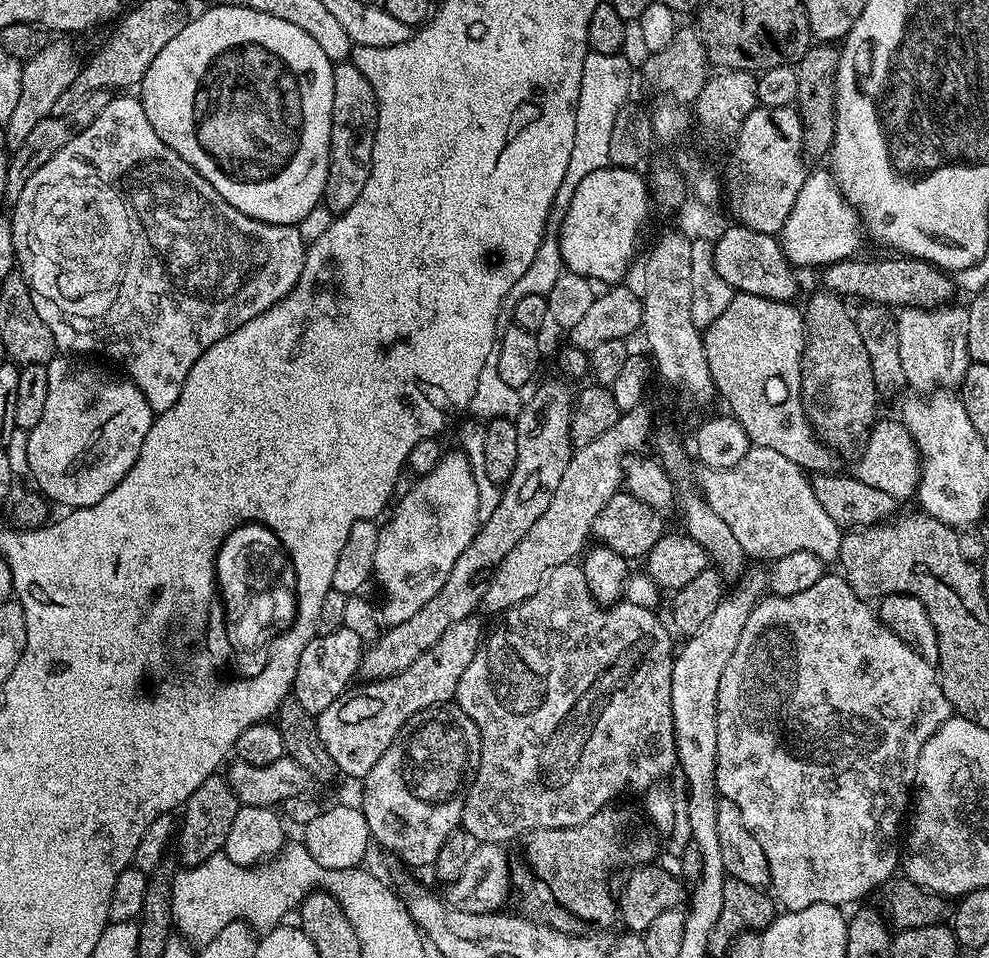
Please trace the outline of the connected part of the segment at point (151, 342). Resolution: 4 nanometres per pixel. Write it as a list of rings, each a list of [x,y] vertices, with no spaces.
[[[132,94],[113,95],[106,110],[102,110],[102,114],[98,114],[98,118],[94,118],[94,122],[90,122],[82,134],[66,142],[66,146],[62,146],[62,150],[58,150],[58,154],[54,154],[54,158],[50,158],[50,162],[46,162],[46,166],[34,174],[34,178],[24,183],[24,189],[15,197],[14,204],[16,209],[10,212],[10,219],[18,271],[28,279],[34,310],[38,310],[38,318],[50,326],[50,334],[54,334],[57,349],[68,354],[101,352],[117,360],[128,371],[125,372],[127,379],[136,384],[138,390],[142,390],[146,402],[156,414],[170,410],[170,406],[178,402],[178,394],[182,394],[190,366],[194,366],[194,362],[198,362],[198,358],[202,358],[202,354],[206,354],[214,342],[226,338],[226,334],[238,330],[238,326],[250,322],[250,318],[258,318],[258,314],[270,310],[270,306],[286,298],[302,274],[306,245],[300,237],[299,227],[267,224],[234,210],[234,206],[230,206],[230,202],[226,202],[226,198],[222,198],[222,194],[218,194],[218,190],[214,190],[214,186],[210,186],[210,182],[206,182],[206,178],[202,178],[202,174],[198,174],[190,162],[170,150],[170,146],[166,146],[166,142],[154,134],[154,126],[150,126],[150,118],[146,118],[142,102]]]

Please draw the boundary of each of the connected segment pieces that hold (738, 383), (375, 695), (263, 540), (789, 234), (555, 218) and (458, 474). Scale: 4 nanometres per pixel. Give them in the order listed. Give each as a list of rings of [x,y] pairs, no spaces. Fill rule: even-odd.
[[[736,292],[733,295],[730,306],[726,306],[726,310],[722,310],[722,314],[718,318],[714,318],[714,322],[710,322],[708,328],[703,329],[704,349],[706,350],[706,362],[710,366],[710,374],[712,382],[716,385],[716,391],[719,399],[728,403],[727,411],[740,423],[742,430],[746,430],[749,441],[757,448],[765,448],[766,450],[778,450],[778,454],[782,454],[785,458],[790,458],[790,462],[794,462],[798,467],[803,468],[809,474],[831,473],[833,449],[829,448],[823,440],[817,436],[813,430],[812,424],[806,418],[804,407],[800,401],[800,360],[804,357],[804,341],[806,339],[806,321],[803,311],[795,303],[787,300],[771,300],[765,296],[758,294],[746,294],[745,292]]]
[[[476,618],[454,622],[418,662],[406,666],[398,674],[385,680],[369,680],[361,688],[339,696],[322,714],[316,717],[318,734],[326,754],[334,758],[337,769],[348,776],[363,778],[374,770],[374,762],[386,754],[388,747],[398,739],[404,725],[422,710],[449,703],[455,697],[456,687],[474,654],[482,647],[480,624]]]
[[[244,516],[244,520],[236,520],[220,536],[216,552],[212,552],[212,596],[216,596],[220,632],[224,632],[224,656],[212,664],[212,684],[228,688],[228,684],[248,684],[248,680],[264,676],[264,668],[276,656],[276,644],[300,624],[300,572],[296,572],[296,556],[292,556],[284,536],[268,520]]]
[[[827,169],[812,171],[805,177],[794,208],[780,233],[781,248],[790,264],[796,268],[822,268],[840,260],[851,259],[862,240],[859,212],[841,194],[840,188]]]
[[[589,51],[586,62],[582,66],[582,86],[578,90],[576,107],[574,150],[570,150],[570,166],[566,166],[566,178],[562,178],[562,186],[558,186],[558,194],[554,194],[554,202],[548,215],[549,225],[558,226],[566,218],[570,198],[574,198],[574,190],[578,190],[578,182],[582,182],[586,174],[594,174],[594,170],[609,167],[610,134],[614,127],[614,118],[618,115],[618,110],[622,110],[622,106],[630,100],[626,57],[627,55],[624,54],[611,56]]]
[[[460,450],[445,451],[438,466],[415,483],[400,501],[395,501],[396,509],[394,504],[392,517],[380,528],[378,550],[374,550],[374,580],[384,591],[384,609],[379,609],[378,616],[388,626],[406,622],[442,590],[458,554],[470,546],[482,523],[478,485],[470,462]]]

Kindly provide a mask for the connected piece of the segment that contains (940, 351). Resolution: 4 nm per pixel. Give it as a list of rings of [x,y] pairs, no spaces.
[[[901,307],[895,317],[898,330],[899,357],[904,379],[924,390],[956,390],[966,378],[968,358],[968,310],[952,308]]]

